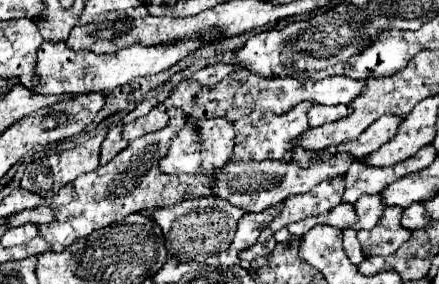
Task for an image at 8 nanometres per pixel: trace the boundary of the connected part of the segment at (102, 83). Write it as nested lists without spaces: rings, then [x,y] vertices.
[[[190,38],[186,42],[176,42],[168,46],[130,46],[116,54],[94,54],[90,50],[72,52],[64,42],[42,42],[38,48],[38,60],[36,60],[36,74],[42,80],[42,86],[38,88],[38,94],[88,94],[88,92],[102,92],[102,90],[114,90],[118,86],[124,86],[126,82],[134,80],[136,76],[150,76],[158,74],[190,52],[198,50],[202,46],[200,38]]]

